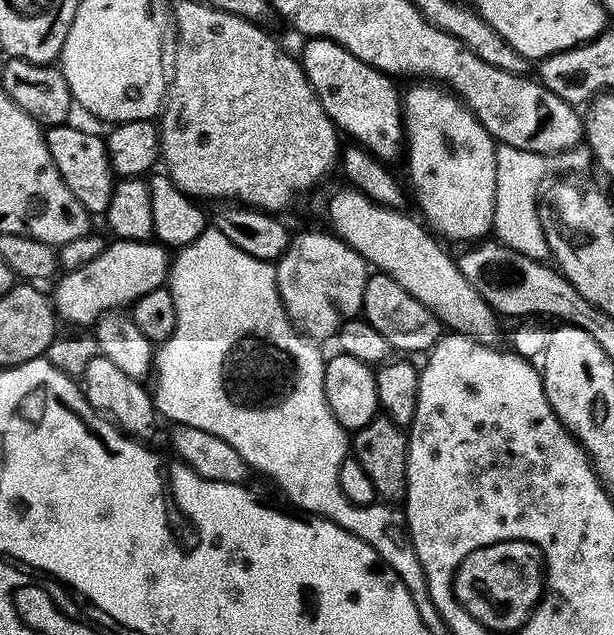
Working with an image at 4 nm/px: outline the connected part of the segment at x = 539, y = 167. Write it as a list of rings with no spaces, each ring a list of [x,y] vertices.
[[[503,144],[497,149],[495,162],[497,165],[493,232],[496,239],[519,254],[530,256],[533,260],[544,261],[549,256],[549,247],[545,241],[541,220],[537,217],[537,205],[539,193],[550,179],[549,171],[552,170],[554,161],[550,157],[541,156],[538,152],[519,150],[515,146]]]

